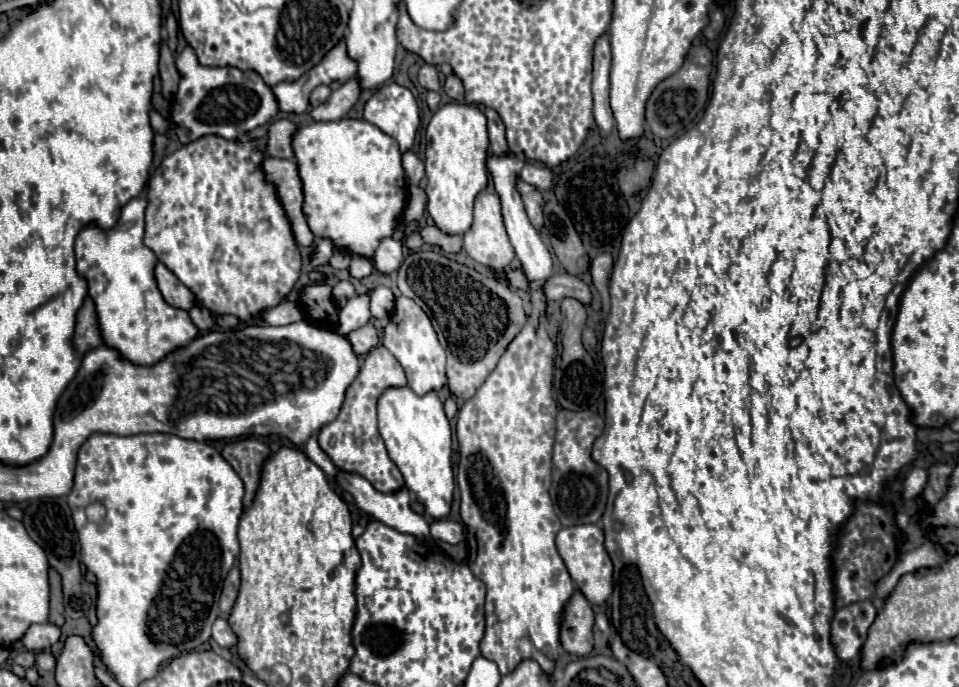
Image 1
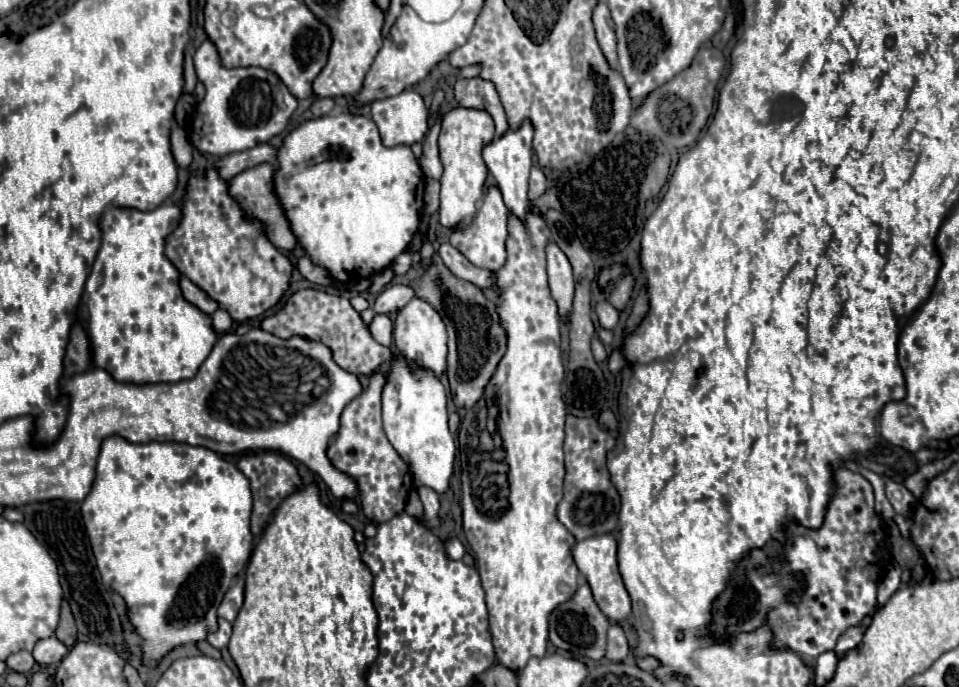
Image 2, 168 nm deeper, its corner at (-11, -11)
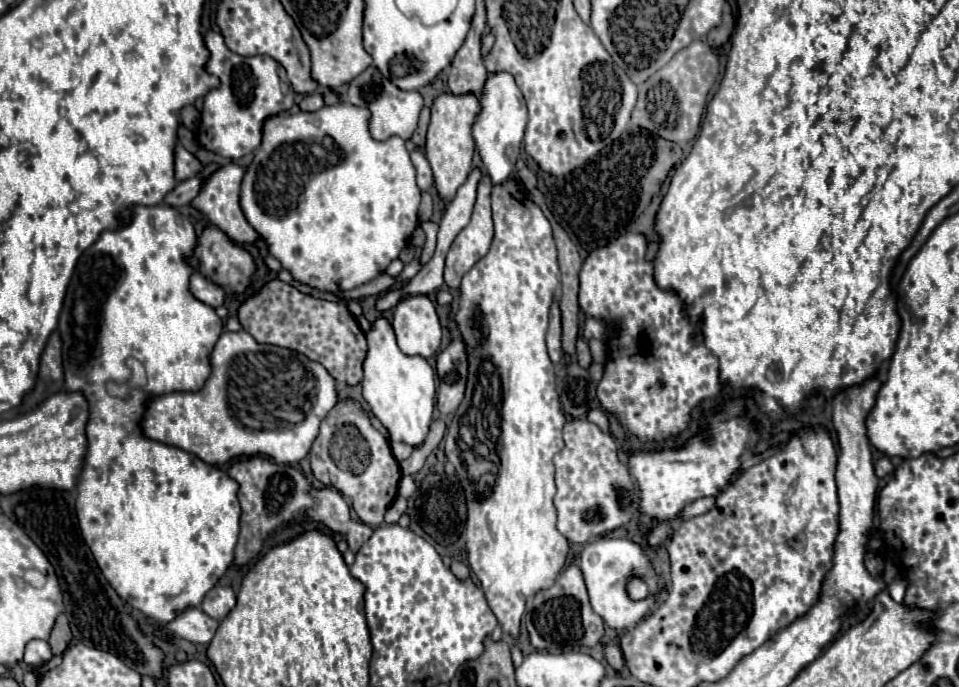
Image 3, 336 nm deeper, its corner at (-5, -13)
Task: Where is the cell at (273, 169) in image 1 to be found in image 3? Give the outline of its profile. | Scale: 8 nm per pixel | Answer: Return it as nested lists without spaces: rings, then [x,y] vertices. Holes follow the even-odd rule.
[[[228,163],[218,167],[208,179],[204,179],[200,193],[192,199],[192,207],[204,213],[210,223],[214,223],[218,229],[222,229],[232,241],[236,243],[254,243],[258,239],[258,233],[248,225],[242,209],[240,209],[240,181],[244,177],[244,169],[238,167],[236,163]]]

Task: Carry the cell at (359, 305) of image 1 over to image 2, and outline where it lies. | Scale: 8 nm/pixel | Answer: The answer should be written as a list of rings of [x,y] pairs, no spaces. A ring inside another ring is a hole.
[[[390,285],[386,287],[378,297],[376,297],[376,303],[372,307],[368,307],[366,311],[360,313],[362,321],[366,327],[370,327],[372,319],[380,313],[398,313],[410,299],[414,297],[414,291],[412,287],[408,285]]]

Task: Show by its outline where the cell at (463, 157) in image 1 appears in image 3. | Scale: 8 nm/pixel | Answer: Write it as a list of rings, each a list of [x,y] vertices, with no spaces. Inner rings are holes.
[[[442,93],[432,103],[432,117],[428,123],[426,133],[426,159],[430,161],[434,183],[442,199],[450,201],[458,187],[466,181],[472,169],[472,155],[474,155],[474,139],[470,125],[474,123],[474,113],[478,113],[478,97],[474,93],[454,95]]]

